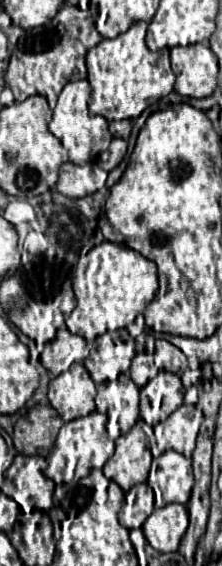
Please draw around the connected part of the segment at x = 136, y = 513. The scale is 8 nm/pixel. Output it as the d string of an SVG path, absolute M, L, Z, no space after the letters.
M147 483L135 485L131 491L151 491L151 493L127 493L125 501L123 501L123 509L121 513L121 523L127 529L139 529L143 525L143 521L153 513L155 505L153 505L153 489Z

